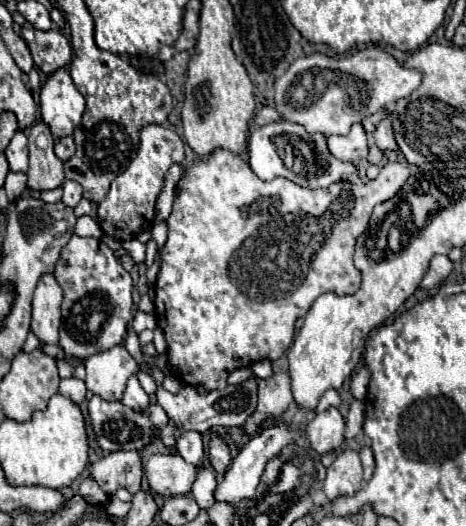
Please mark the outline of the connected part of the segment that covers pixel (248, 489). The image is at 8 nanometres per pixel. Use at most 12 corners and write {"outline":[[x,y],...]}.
{"outline":[[275,424],[253,436],[217,484],[215,502],[255,494],[267,460],[297,438]]}

